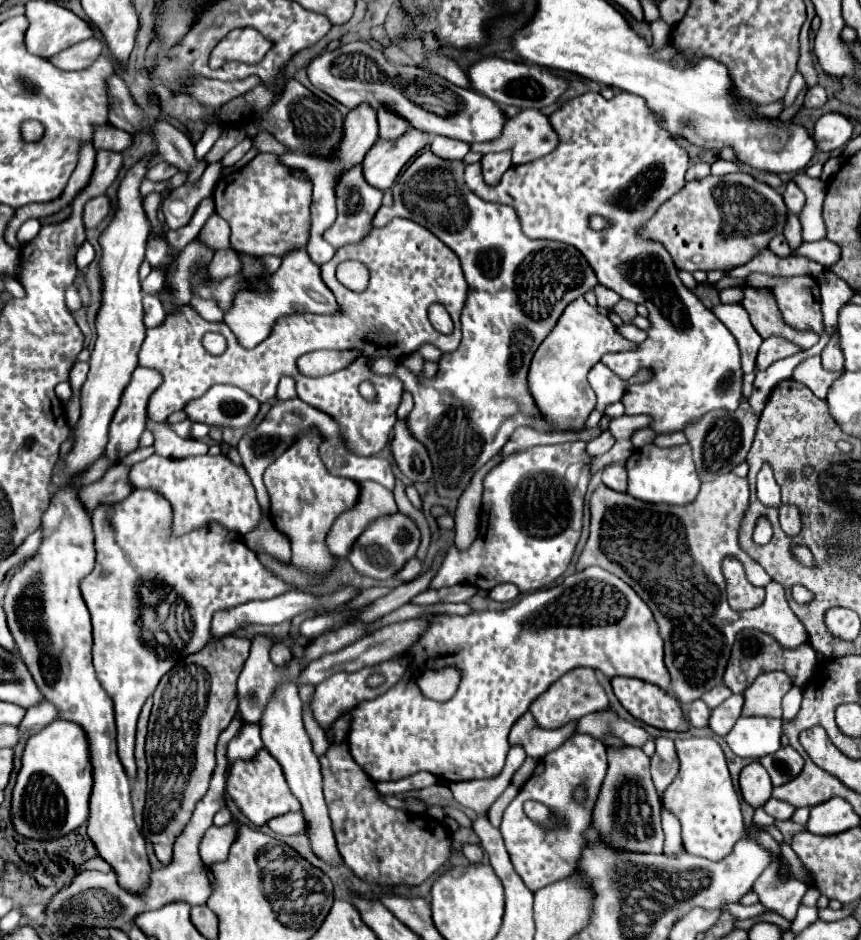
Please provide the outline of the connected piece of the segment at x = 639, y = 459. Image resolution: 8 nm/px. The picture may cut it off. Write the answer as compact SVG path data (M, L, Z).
M646 445L638 449L626 463L628 471L628 495L646 503L668 503L668 505L688 505L698 493L698 473L692 461L690 445L660 449L656 445Z

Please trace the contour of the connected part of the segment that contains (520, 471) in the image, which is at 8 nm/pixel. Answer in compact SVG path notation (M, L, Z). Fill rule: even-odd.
M568 441L558 445L536 445L512 457L504 457L484 479L480 531L468 551L450 547L442 561L442 567L432 577L428 589L442 589L456 583L470 583L474 587L490 591L500 583L514 583L522 593L538 591L554 583L568 567L576 543L582 533L582 509L584 495L590 481L590 457L584 451L584 441Z

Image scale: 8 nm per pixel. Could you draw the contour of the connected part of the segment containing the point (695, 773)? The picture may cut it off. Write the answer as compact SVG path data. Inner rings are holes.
M708 737L676 741L680 747L680 771L664 793L664 805L682 823L682 843L688 853L722 861L740 839L748 839L722 747Z

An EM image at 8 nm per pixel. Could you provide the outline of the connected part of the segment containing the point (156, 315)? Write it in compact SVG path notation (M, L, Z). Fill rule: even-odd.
M144 295L144 325L146 327L158 327L166 317L164 307L160 305L158 297Z

